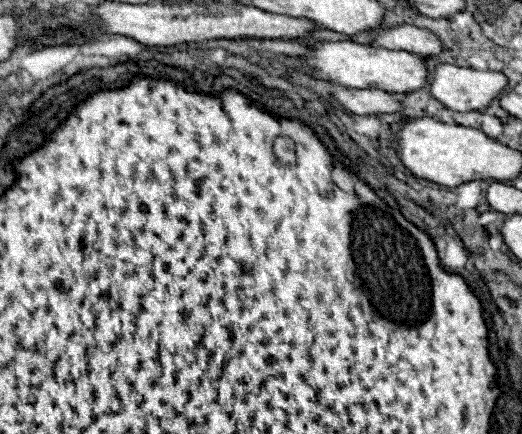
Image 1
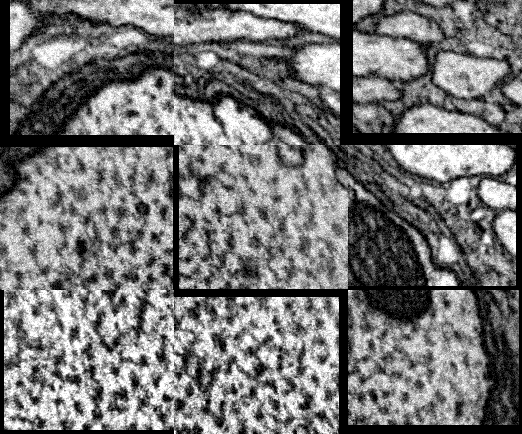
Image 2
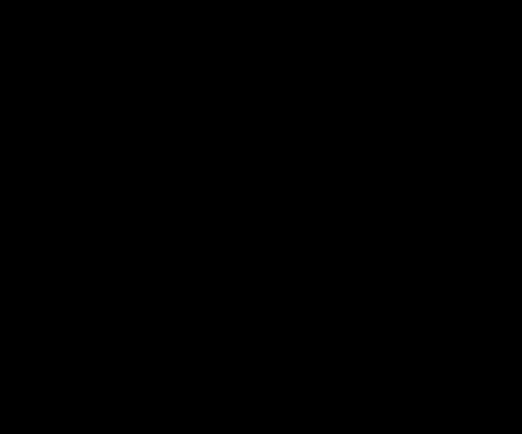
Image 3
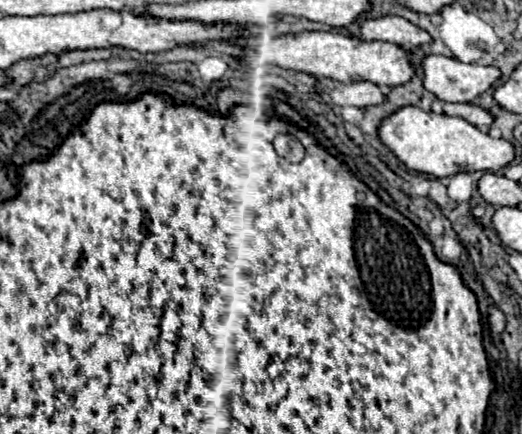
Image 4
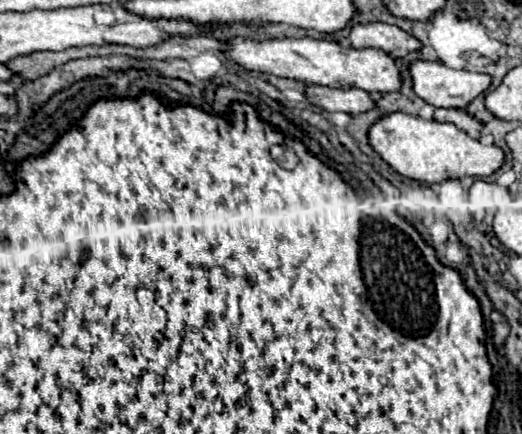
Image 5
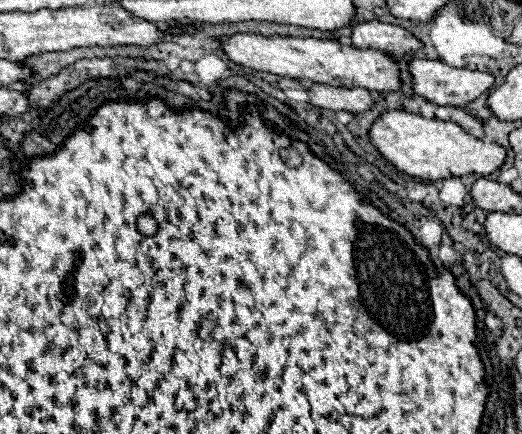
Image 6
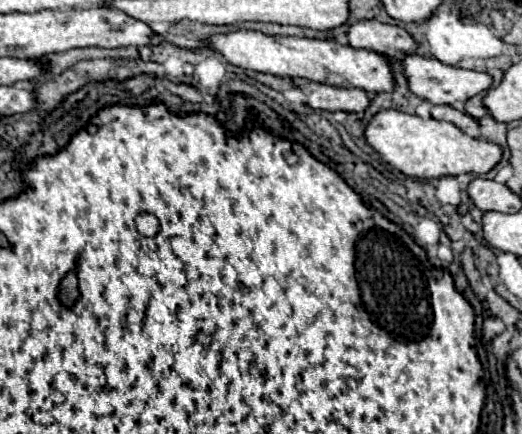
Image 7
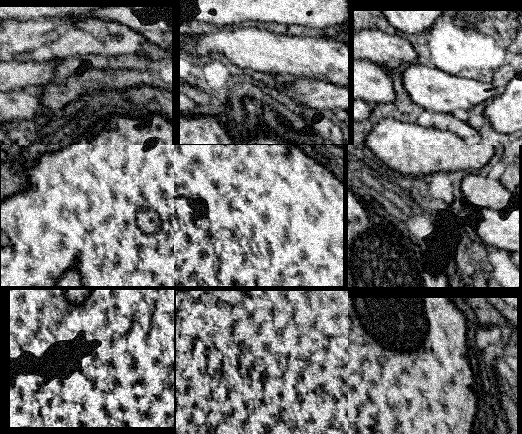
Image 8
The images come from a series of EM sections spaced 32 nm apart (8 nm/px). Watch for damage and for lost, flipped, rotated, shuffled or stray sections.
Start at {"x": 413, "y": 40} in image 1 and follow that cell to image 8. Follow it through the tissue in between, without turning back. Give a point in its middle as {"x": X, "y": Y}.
{"x": 375, "y": 45}

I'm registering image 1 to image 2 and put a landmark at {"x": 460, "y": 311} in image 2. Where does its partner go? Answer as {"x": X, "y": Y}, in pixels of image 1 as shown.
{"x": 463, "y": 321}

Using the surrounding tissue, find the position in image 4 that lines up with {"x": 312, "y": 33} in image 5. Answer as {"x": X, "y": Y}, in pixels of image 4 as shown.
{"x": 318, "y": 26}

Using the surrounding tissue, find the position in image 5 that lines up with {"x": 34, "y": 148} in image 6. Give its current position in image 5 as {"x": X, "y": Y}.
{"x": 29, "y": 149}

